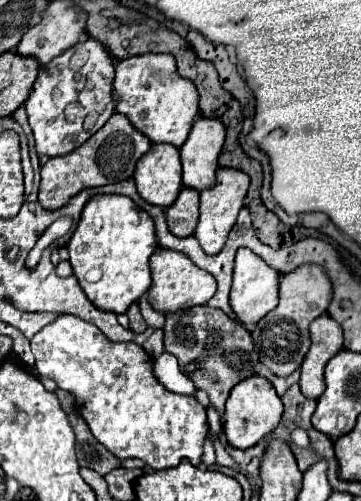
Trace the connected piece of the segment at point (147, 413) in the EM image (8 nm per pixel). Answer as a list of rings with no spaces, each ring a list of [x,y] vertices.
[[[61,315],[57,321],[43,327],[31,339],[31,351],[35,355],[37,373],[57,381],[59,389],[65,389],[77,397],[77,407],[81,417],[87,421],[93,437],[105,445],[119,459],[143,459],[153,469],[177,467],[183,459],[189,459],[191,465],[199,465],[203,457],[203,443],[207,439],[207,415],[205,407],[195,397],[183,397],[167,391],[153,375],[153,361],[143,351],[141,345],[129,343],[111,343],[103,333],[75,317]]]

